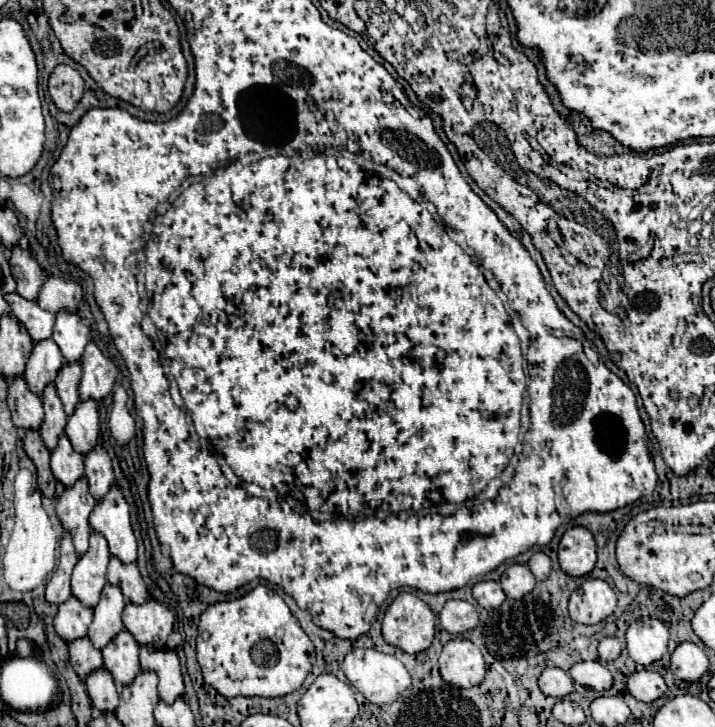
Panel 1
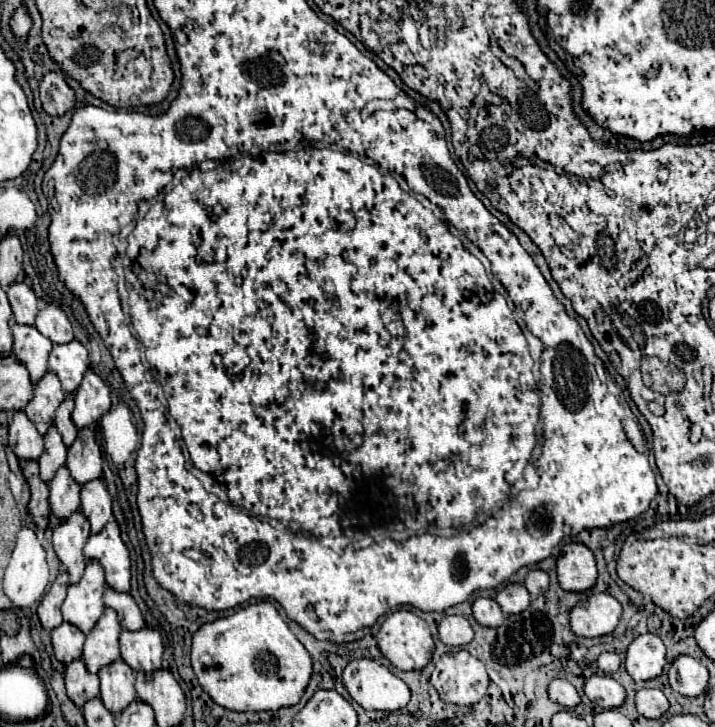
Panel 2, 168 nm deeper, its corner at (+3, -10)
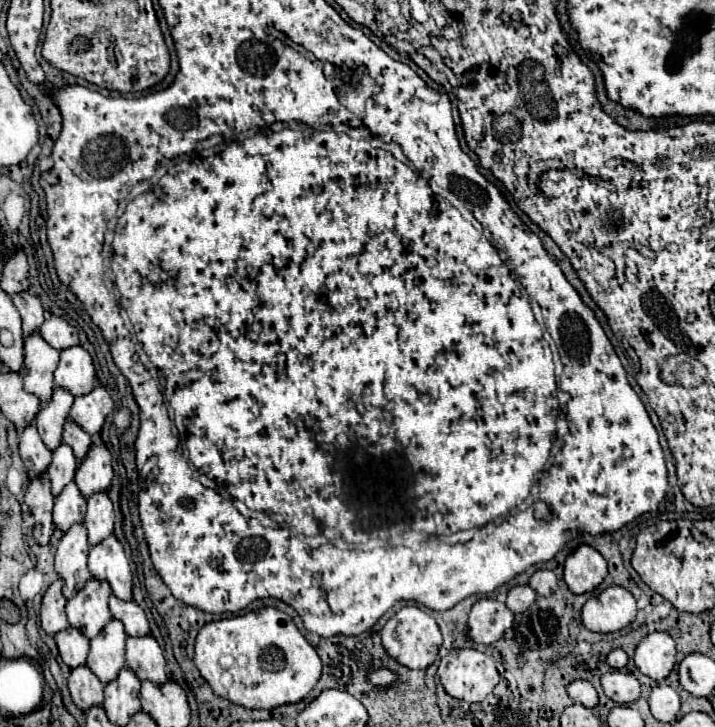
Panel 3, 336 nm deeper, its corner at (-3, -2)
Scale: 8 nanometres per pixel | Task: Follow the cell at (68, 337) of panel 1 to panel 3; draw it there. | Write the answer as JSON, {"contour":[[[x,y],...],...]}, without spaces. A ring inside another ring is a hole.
{"contour":[[[81,346],[61,352],[59,366],[55,370],[55,386],[71,392],[73,396],[89,394],[95,388],[95,370],[89,352]]]}

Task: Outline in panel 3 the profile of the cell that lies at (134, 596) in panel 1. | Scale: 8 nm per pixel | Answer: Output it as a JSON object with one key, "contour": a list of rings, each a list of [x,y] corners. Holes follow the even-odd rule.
{"contour":[[[111,596],[109,608],[111,608],[111,616],[115,620],[123,622],[127,636],[147,636],[149,634],[147,618],[145,618],[143,610],[133,600],[131,602],[123,602],[123,600]]]}

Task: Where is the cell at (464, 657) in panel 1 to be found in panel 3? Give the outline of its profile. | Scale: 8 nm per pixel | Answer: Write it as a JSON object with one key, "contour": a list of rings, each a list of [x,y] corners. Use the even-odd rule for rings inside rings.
{"contour":[[[473,648],[449,650],[437,674],[445,692],[463,702],[483,702],[499,682],[493,658]]]}

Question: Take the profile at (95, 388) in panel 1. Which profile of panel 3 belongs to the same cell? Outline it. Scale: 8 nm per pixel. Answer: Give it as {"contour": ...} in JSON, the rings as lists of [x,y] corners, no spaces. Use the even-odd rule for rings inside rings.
{"contour":[[[97,384],[89,394],[75,398],[69,418],[81,426],[87,434],[95,436],[101,432],[105,418],[113,412],[113,398],[109,392]]]}

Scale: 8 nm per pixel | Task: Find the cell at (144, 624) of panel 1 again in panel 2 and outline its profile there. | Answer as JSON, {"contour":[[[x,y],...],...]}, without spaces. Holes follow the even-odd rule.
{"contour":[[[141,628],[141,630],[121,630],[121,658],[133,670],[159,670],[161,656],[163,656],[163,640],[159,630],[155,628]]]}

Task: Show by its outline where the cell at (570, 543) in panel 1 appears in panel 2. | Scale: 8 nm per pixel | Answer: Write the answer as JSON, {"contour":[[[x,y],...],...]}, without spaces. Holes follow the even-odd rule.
{"contour":[[[565,544],[557,560],[557,576],[563,590],[583,592],[589,590],[597,580],[595,556],[585,544]]]}

